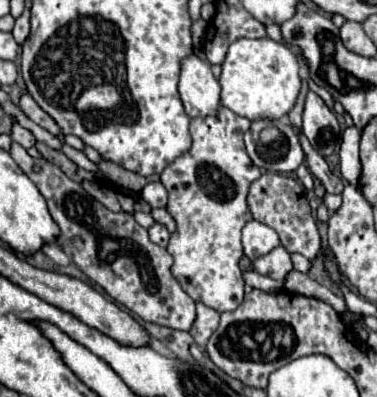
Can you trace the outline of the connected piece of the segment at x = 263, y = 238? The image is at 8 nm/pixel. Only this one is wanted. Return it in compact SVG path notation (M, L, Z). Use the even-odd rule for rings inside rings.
M248 221L246 227L242 229L242 245L244 245L244 255L250 261L254 261L276 249L280 245L280 239L278 233L268 225L258 221Z

